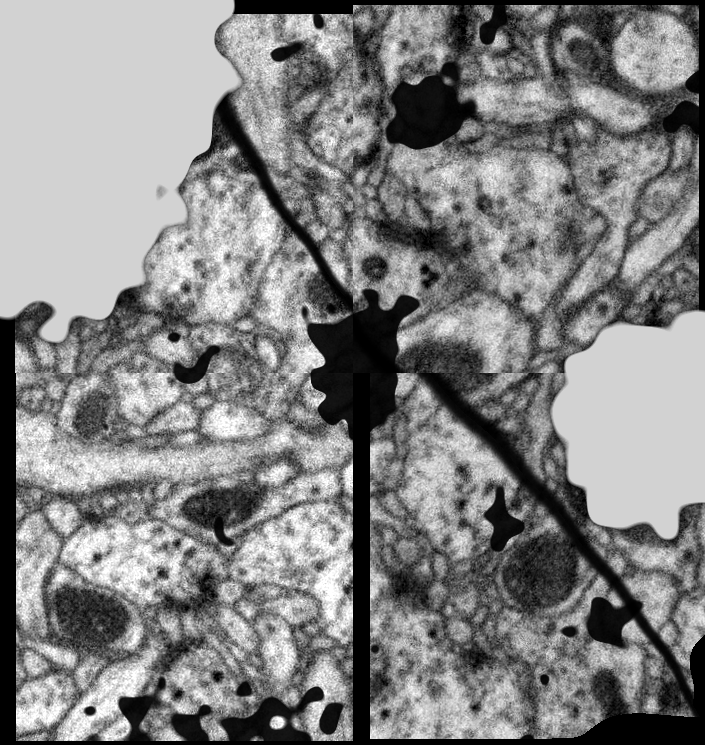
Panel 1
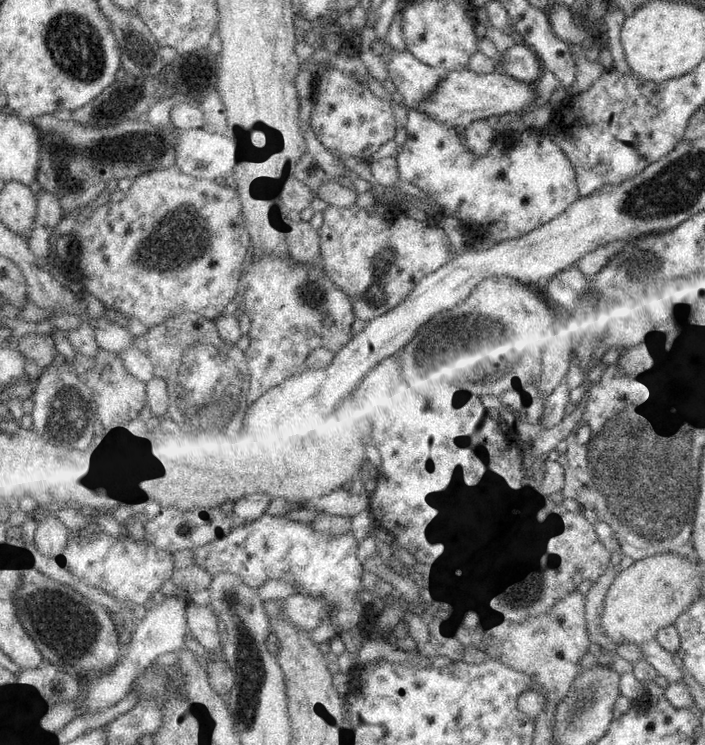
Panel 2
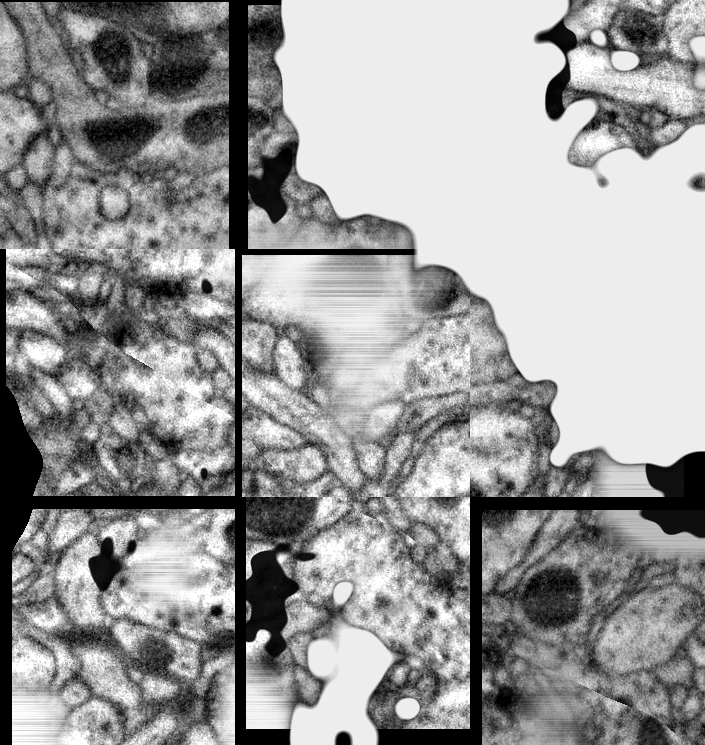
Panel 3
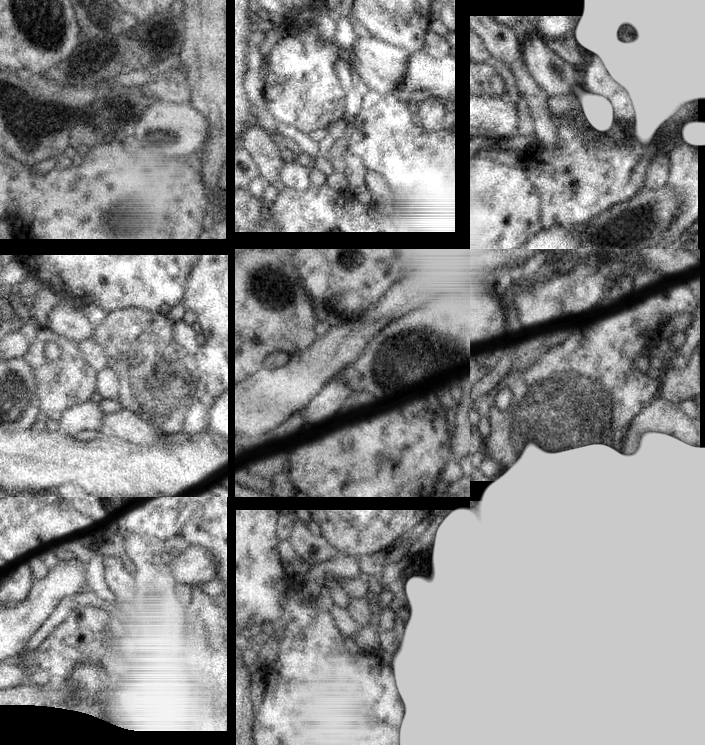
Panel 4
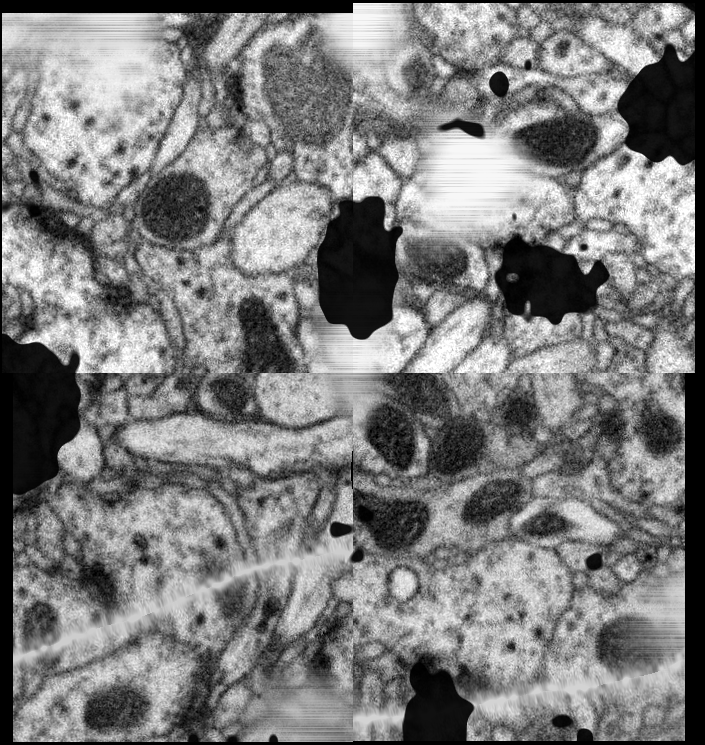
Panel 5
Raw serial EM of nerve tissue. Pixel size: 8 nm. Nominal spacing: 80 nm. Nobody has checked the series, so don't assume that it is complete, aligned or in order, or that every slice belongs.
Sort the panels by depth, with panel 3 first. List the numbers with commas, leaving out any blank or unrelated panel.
3, 5, 1, 4, 2

